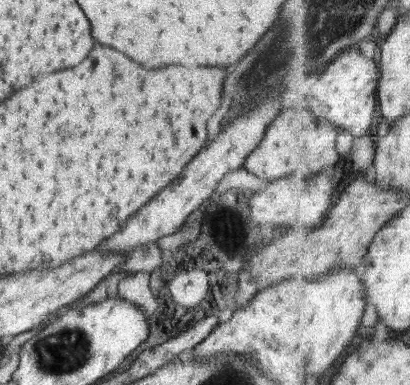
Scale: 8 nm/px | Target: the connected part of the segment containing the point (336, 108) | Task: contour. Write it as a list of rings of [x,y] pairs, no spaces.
[[[350,48],[342,57],[335,59],[322,74],[322,79],[311,87],[308,107],[317,116],[338,123],[342,129],[352,132],[355,137],[368,135],[376,123],[380,109],[381,65],[374,58],[366,57],[364,51]]]

